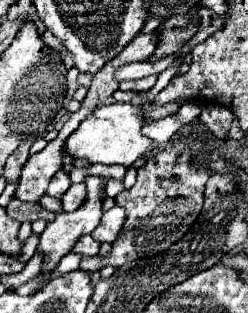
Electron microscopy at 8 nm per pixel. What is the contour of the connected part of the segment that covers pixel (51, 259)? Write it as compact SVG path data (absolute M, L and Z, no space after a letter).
M85 177L85 187L87 187L87 197L85 197L85 201L79 205L79 209L75 209L73 213L57 213L57 217L55 217L55 221L51 221L51 223L47 223L47 227L45 227L45 231L41 233L41 241L39 241L39 251L43 251L45 253L45 265L43 265L43 269L41 269L41 273L49 273L49 271L53 271L55 267L57 267L57 263L59 263L59 259L63 257L63 255L67 255L69 251L71 251L71 247L73 247L73 243L81 237L81 235L87 235L87 233L91 233L97 225L99 225L99 221L101 221L101 215L103 215L103 207L101 207L101 195L103 195L103 187L105 187L105 179L103 177Z

